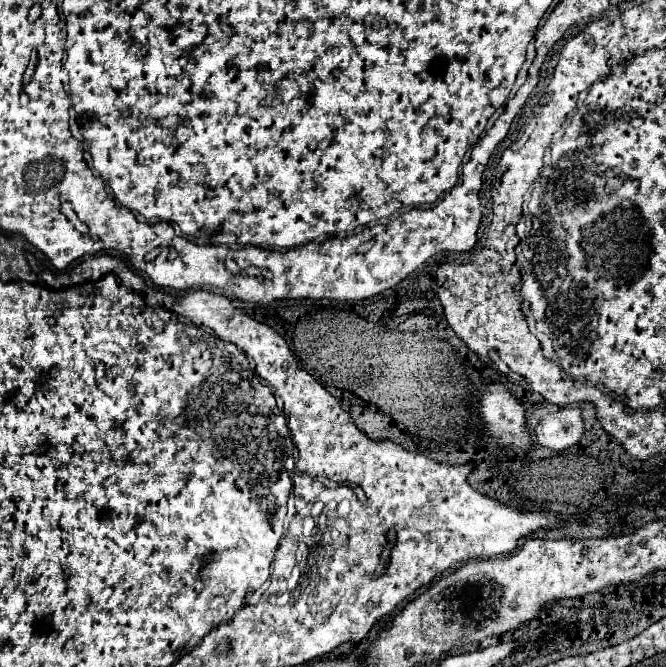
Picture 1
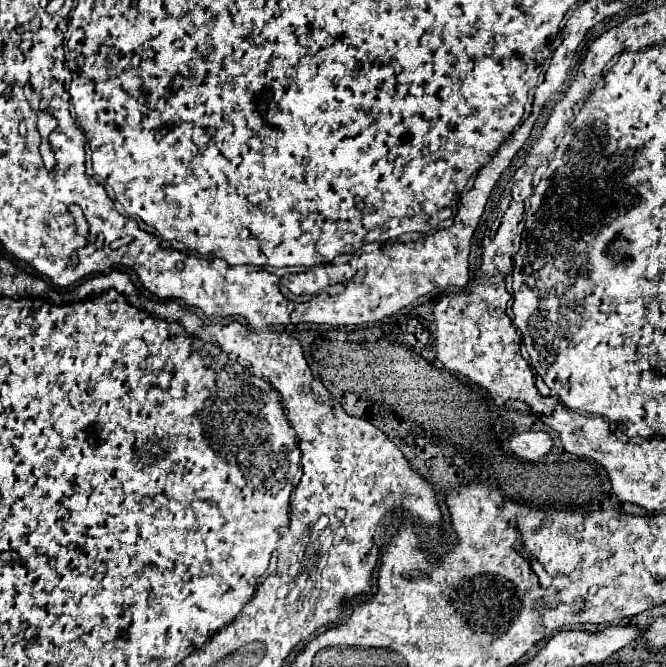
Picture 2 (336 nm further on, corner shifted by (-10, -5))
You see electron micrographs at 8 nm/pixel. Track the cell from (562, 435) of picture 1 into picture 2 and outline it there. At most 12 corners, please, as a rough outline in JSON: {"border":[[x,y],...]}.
{"border":[[526,431],[510,439],[524,461],[538,461],[554,447],[550,433]]}

